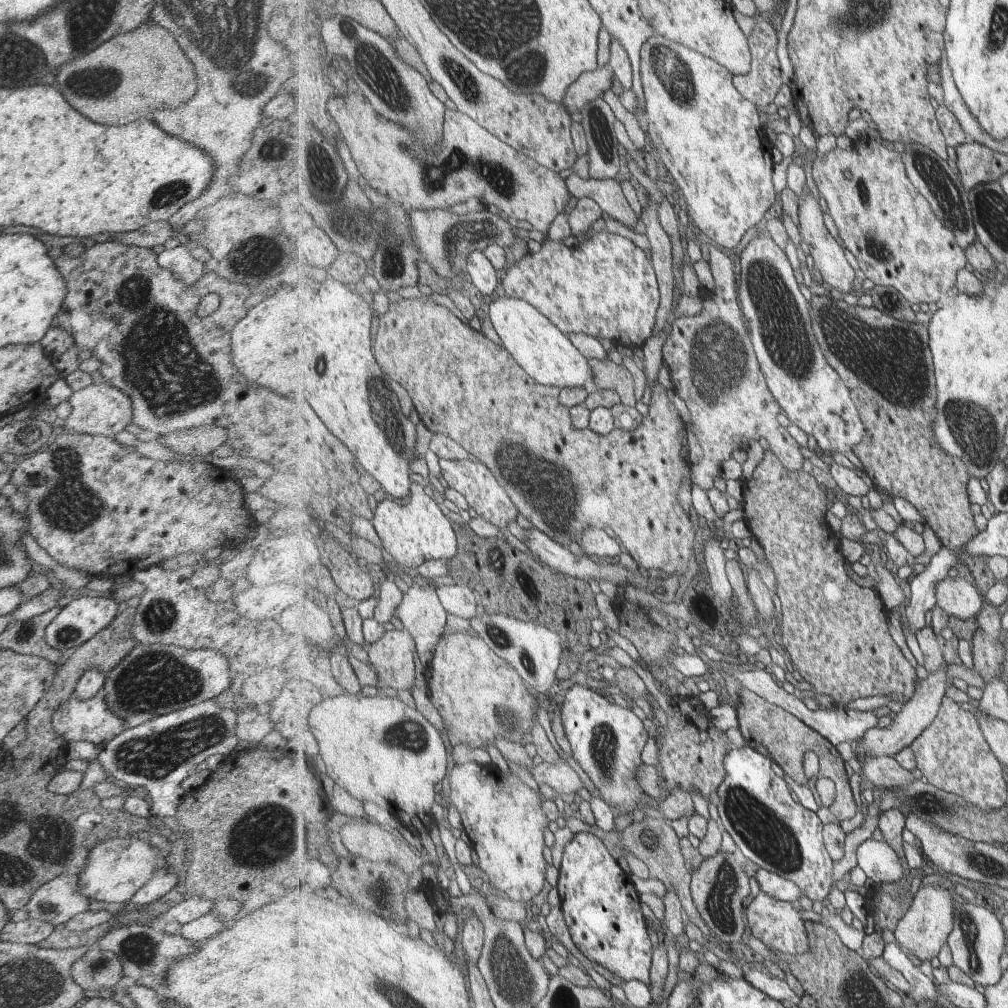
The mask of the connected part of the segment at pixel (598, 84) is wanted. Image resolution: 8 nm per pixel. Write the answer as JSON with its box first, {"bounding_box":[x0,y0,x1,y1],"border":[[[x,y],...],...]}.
{"bounding_box":[560,65,614,119],"border":[[[609,65],[583,73],[578,81],[567,88],[565,98],[560,102],[563,110],[577,119],[586,105],[603,96],[613,86],[614,75]]]}

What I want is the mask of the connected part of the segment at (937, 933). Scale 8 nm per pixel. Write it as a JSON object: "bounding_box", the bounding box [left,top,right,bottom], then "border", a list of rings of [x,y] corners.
{"bounding_box":[895,885,961,962],"border":[[[933,885],[921,886],[907,914],[899,921],[895,937],[906,953],[916,962],[933,960],[935,956],[939,956],[941,948],[948,944],[951,933],[954,932],[954,922],[961,905],[961,900],[947,889]]]}

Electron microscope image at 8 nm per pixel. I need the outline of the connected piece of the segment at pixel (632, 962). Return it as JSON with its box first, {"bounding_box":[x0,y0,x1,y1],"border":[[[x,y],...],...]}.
{"bounding_box":[557,832,654,984],"border":[[[591,832],[575,833],[563,851],[557,889],[573,942],[591,962],[626,980],[651,984],[654,941],[643,918],[639,892],[605,842]]]}

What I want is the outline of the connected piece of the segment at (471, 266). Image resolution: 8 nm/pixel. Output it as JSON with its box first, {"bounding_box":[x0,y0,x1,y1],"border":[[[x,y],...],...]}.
{"bounding_box":[465,251,499,295],"border":[[[472,251],[469,254],[465,273],[469,283],[474,285],[483,295],[493,295],[499,286],[497,270],[482,251]]]}

